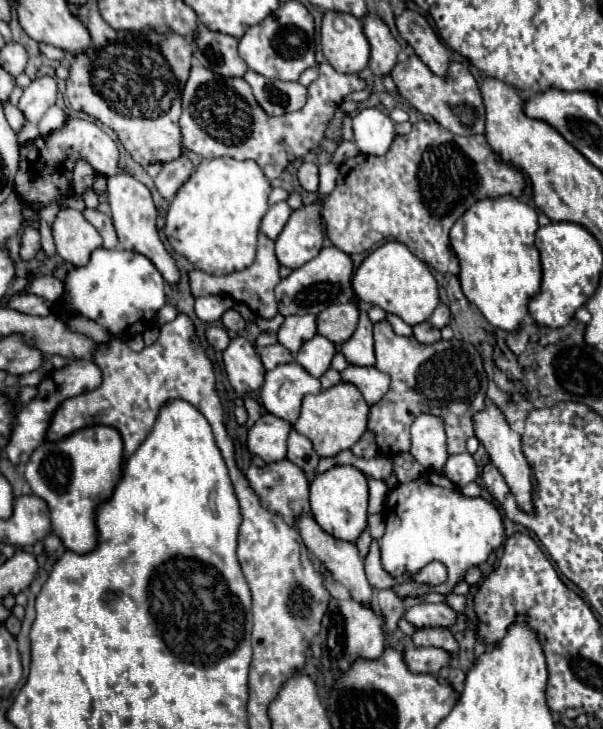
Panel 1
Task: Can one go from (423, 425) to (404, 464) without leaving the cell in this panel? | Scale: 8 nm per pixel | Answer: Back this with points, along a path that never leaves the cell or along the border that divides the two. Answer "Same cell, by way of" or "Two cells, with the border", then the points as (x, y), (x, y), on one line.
Two cells, with the border (409, 453), (412, 456), (414, 456), (414, 458), (423, 466), (425, 472)

